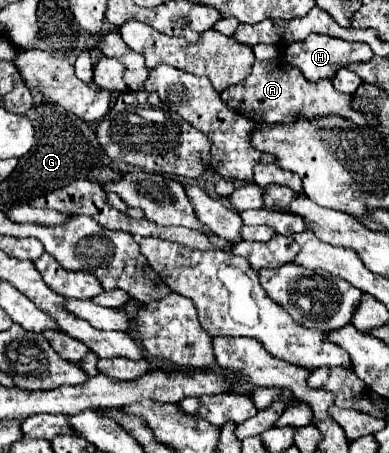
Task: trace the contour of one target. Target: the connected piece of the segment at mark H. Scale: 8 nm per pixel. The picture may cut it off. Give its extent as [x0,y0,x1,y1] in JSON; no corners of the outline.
[285,35,373,83]

